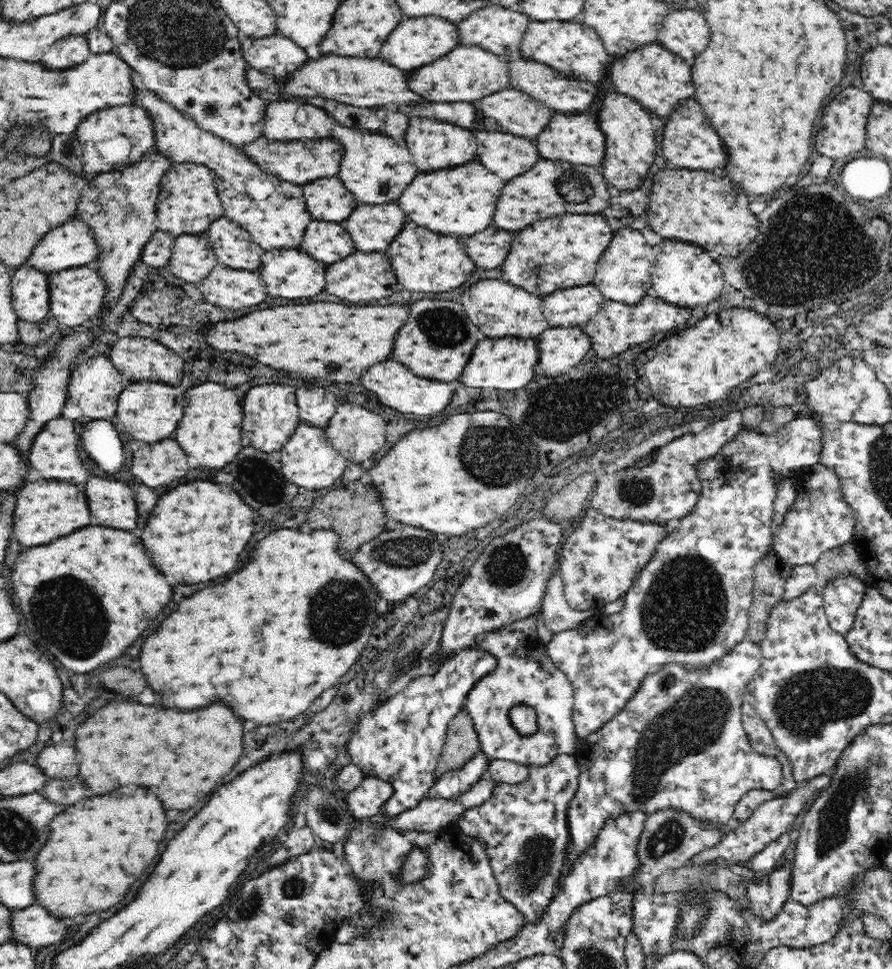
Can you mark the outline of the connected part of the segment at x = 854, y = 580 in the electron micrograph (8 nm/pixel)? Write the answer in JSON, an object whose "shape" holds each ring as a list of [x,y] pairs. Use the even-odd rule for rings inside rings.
{"shape":[[[846,572],[826,582],[821,589],[830,626],[840,634],[845,636],[852,630],[867,588],[858,574]]]}

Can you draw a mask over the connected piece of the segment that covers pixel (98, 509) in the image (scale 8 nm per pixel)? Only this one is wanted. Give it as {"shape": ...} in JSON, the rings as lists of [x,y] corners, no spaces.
{"shape":[[[92,476],[84,486],[84,494],[96,524],[120,530],[132,530],[136,526],[136,502],[128,484]]]}

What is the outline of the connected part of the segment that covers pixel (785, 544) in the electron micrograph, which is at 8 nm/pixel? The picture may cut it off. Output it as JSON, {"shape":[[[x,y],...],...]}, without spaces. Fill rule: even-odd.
{"shape":[[[818,465],[799,471],[793,478],[799,489],[799,499],[773,541],[777,555],[791,568],[814,565],[825,550],[854,540],[851,512],[842,500],[839,481],[835,480],[835,476],[826,467]]]}

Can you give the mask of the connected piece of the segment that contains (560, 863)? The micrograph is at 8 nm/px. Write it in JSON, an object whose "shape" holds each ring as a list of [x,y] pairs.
{"shape":[[[562,753],[544,765],[528,766],[526,779],[501,783],[488,802],[466,810],[455,823],[466,833],[488,841],[489,863],[500,897],[512,904],[530,927],[545,918],[559,878],[571,863],[574,835],[568,812],[579,786],[576,755]]]}

